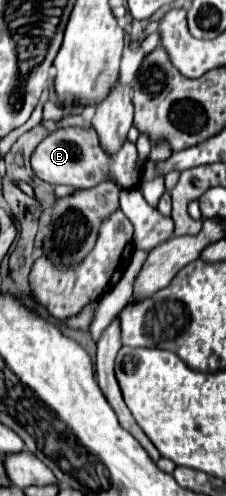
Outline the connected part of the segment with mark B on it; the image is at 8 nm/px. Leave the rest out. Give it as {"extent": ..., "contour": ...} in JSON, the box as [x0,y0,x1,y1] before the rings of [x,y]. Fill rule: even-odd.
{"extent":[31,126,143,188],"contour":[[[73,126],[59,128],[47,134],[31,154],[31,168],[41,180],[49,182],[51,186],[67,184],[77,188],[93,188],[104,180],[114,180],[121,188],[135,188],[139,184],[137,176],[143,174],[143,162],[139,160],[137,146],[133,142],[125,140],[125,144],[115,154],[107,154],[101,148],[99,136],[93,128],[73,128]]]}

